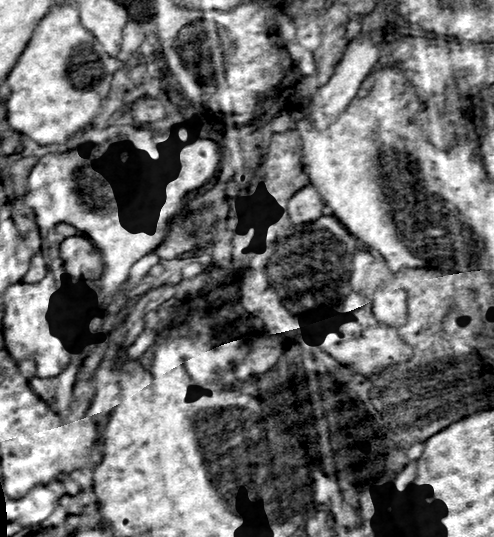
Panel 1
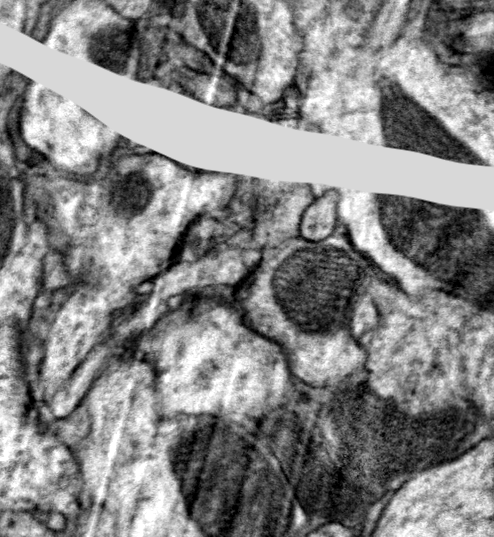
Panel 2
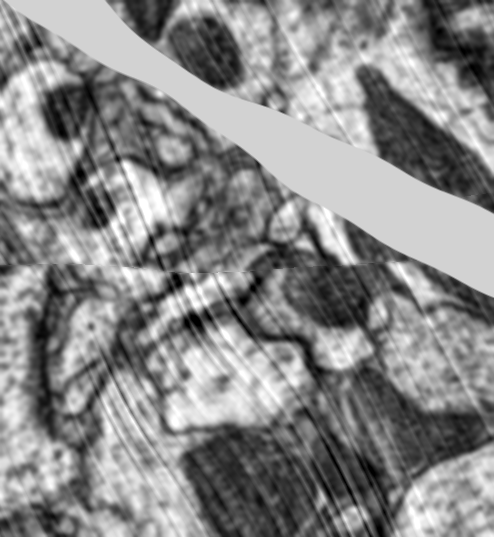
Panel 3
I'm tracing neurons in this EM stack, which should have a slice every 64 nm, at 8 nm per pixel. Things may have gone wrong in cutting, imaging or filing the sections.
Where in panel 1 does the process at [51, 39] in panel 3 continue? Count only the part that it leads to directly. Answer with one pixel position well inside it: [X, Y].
[106, 18]

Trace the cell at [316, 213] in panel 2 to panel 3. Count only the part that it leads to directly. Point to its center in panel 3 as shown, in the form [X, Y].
[288, 221]

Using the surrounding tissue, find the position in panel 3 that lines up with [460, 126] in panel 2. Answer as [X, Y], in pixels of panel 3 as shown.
[447, 120]

